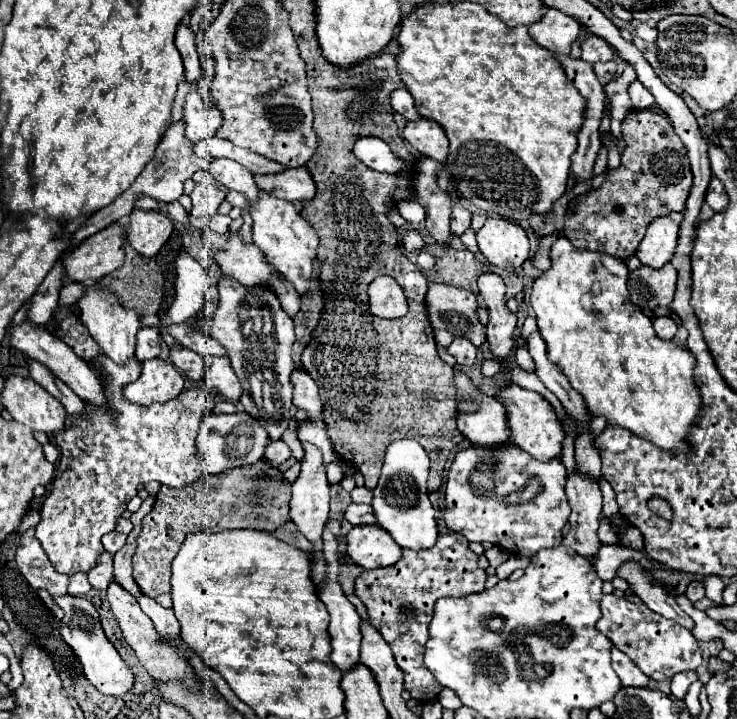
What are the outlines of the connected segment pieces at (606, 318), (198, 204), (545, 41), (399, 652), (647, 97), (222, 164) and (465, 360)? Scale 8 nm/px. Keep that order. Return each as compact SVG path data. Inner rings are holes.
M560 236L550 252L552 268L542 272L532 286L530 304L534 308L540 334L548 346L548 358L564 370L564 376L584 398L592 416L604 416L608 424L622 426L658 448L690 452L688 432L696 426L702 398L696 388L696 358L684 346L660 340L654 334L652 320L642 314L628 298L628 268L624 260L616 260L602 252L574 248L566 236Z
M196 184L194 192L190 194L192 198L192 210L190 214L194 218L210 218L218 214L218 208L224 200L224 192L220 192L214 186L206 186L206 184Z
M548 8L538 22L528 26L528 32L540 46L552 52L568 54L572 40L580 32L580 22L576 22L576 18L564 14L562 10Z
M456 532L440 534L438 542L430 550L404 550L402 558L394 566L364 570L356 578L354 592L368 608L372 626L380 630L382 638L392 648L396 664L404 672L404 688L412 694L412 698L428 702L434 700L442 690L442 686L422 662L434 600L438 600L440 596L466 596L470 592L482 592L484 582L486 572L478 566L478 556L468 548L468 540ZM402 604L410 604L416 610L416 616L408 622L398 616L398 608Z
M634 80L628 86L628 94L632 98L634 108L650 108L654 104L654 96L648 92L648 88L640 80Z
M214 158L210 164L210 174L226 188L244 192L248 204L256 200L258 186L254 182L254 176L248 170L244 170L244 166L240 166L238 162L232 162L230 158Z
M456 338L450 346L448 352L456 358L458 364L474 364L476 360L476 346L468 342L466 338Z

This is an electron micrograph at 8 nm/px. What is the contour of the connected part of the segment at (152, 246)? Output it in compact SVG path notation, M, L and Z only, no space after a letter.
M136 208L130 214L130 230L128 230L128 242L130 246L148 258L154 258L160 248L170 238L174 226L168 214L164 212L146 212Z

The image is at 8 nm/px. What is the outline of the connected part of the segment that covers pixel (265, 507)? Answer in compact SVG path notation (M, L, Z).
M268 460L238 466L222 474L202 474L196 482L184 488L162 486L152 512L142 520L138 548L134 554L134 580L140 590L156 598L170 592L170 564L178 554L184 536L192 532L224 532L234 528L252 528L274 534L276 528L292 522L288 518L288 502L292 484L282 478L282 472Z

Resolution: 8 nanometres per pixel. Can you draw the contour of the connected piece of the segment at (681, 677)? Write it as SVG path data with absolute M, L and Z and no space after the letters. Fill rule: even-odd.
M692 670L692 672L684 672L684 674L676 674L676 676L672 678L670 690L672 690L672 694L674 694L676 698L684 698L688 686L690 686L692 682L696 682L696 680L698 680L698 676L696 676L694 670Z

